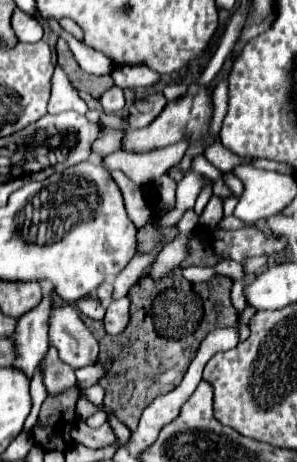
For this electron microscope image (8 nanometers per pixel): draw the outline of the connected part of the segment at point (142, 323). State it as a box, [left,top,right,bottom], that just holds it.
[92,270,238,432]

